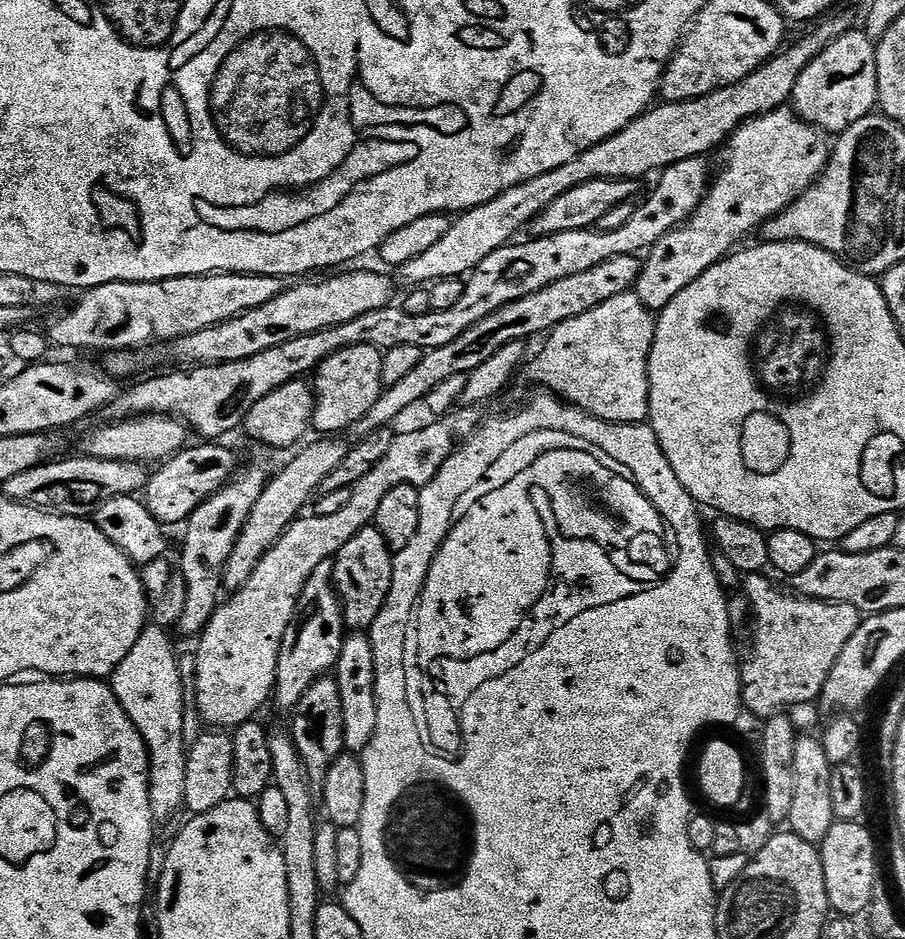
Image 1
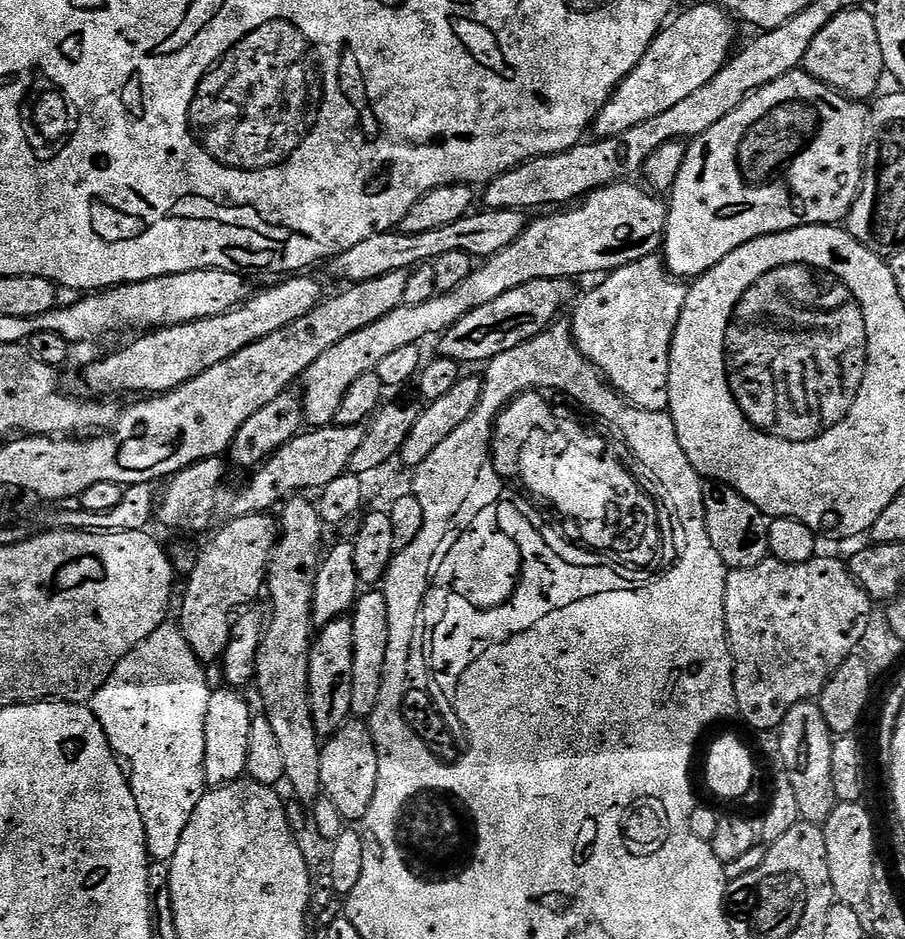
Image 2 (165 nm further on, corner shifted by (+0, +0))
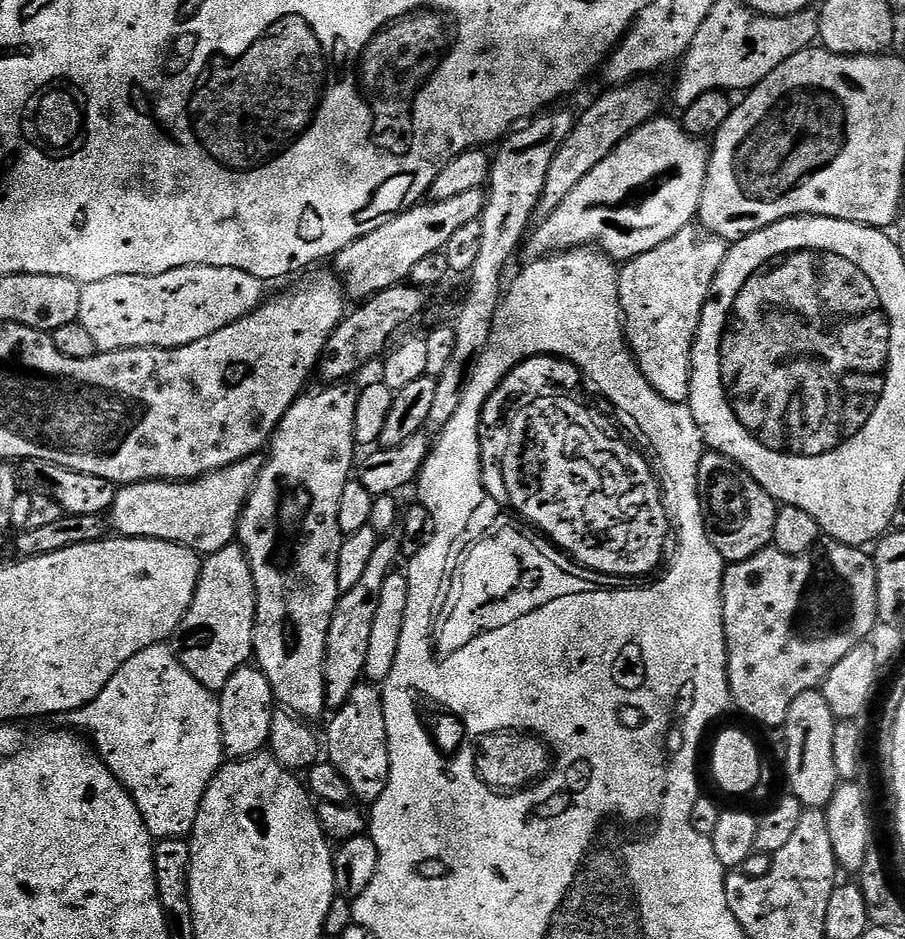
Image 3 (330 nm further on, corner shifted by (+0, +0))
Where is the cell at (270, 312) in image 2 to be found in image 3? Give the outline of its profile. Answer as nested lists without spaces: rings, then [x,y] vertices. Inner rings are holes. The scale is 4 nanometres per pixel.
[[[469,190],[466,194],[458,194],[454,198],[449,198],[447,202],[421,202],[413,207],[398,213],[396,216],[385,220],[378,230],[370,230],[362,238],[358,238],[350,246],[346,246],[334,257],[334,272],[340,278],[344,286],[347,299],[352,302],[363,302],[370,296],[394,288],[398,284],[405,283],[410,274],[410,270],[421,258],[427,258],[429,254],[443,252],[446,242],[450,242],[450,237],[470,222],[479,220],[480,212],[484,208],[485,193],[481,190]]]

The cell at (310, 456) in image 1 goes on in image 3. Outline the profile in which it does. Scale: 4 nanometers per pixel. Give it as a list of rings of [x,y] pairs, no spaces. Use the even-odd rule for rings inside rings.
[[[233,542],[217,552],[207,553],[200,565],[194,598],[170,641],[172,652],[211,692],[219,694],[236,669],[253,659],[252,639],[256,625],[256,587],[248,555]]]

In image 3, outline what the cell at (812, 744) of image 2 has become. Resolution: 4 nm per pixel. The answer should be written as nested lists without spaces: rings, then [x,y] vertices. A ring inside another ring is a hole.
[[[813,690],[798,694],[788,711],[788,723],[782,729],[784,740],[788,743],[788,788],[787,791],[798,798],[798,802],[808,810],[827,809],[834,798],[834,790],[841,783],[838,770],[834,770],[834,726],[837,719],[826,702],[823,691]]]

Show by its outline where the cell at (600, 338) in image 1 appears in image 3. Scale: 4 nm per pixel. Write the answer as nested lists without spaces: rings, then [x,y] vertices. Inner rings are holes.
[[[689,226],[678,230],[674,238],[666,238],[662,246],[627,261],[619,269],[616,290],[620,295],[624,335],[646,382],[666,402],[688,402],[692,347],[700,315],[728,250],[725,241],[705,234],[699,227]]]

